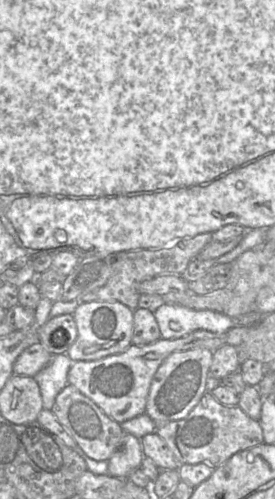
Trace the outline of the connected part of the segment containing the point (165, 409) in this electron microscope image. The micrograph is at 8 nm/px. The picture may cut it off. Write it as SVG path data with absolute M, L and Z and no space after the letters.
M195 348L170 354L159 366L150 385L145 413L157 424L184 419L207 392L213 352Z

